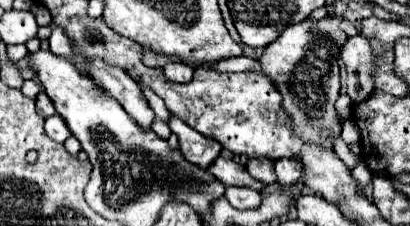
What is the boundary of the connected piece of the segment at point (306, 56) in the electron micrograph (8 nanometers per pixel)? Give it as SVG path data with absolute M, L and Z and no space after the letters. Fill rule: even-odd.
M324 16L322 20L304 20L286 28L272 44L266 46L260 64L262 70L278 84L286 112L294 118L294 130L304 138L332 148L332 136L340 134L334 102L340 96L338 56L344 40L358 30L342 16Z

